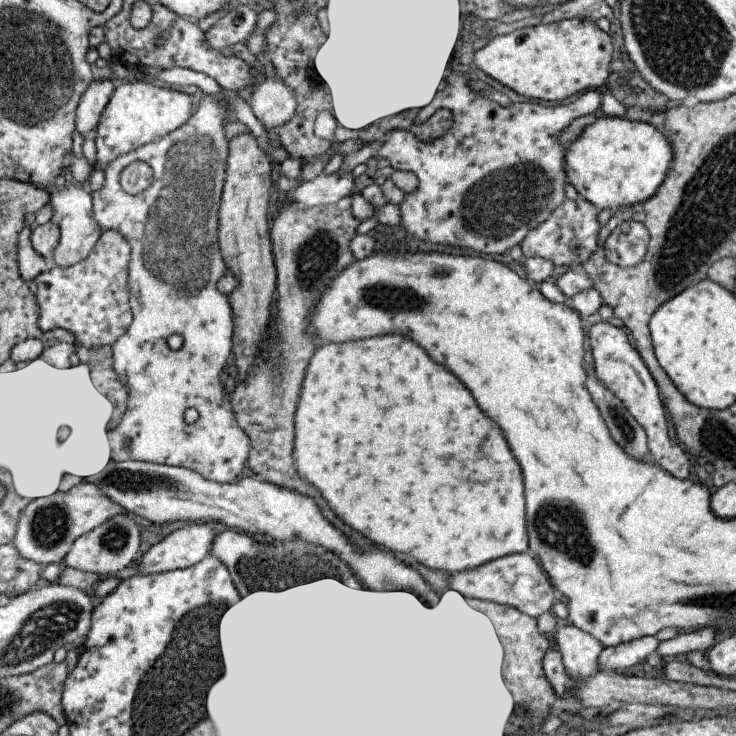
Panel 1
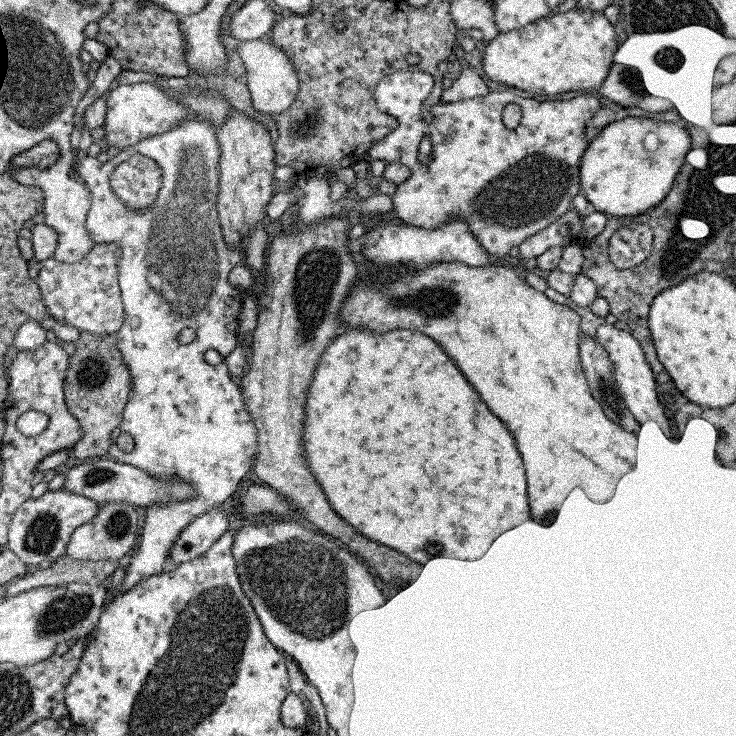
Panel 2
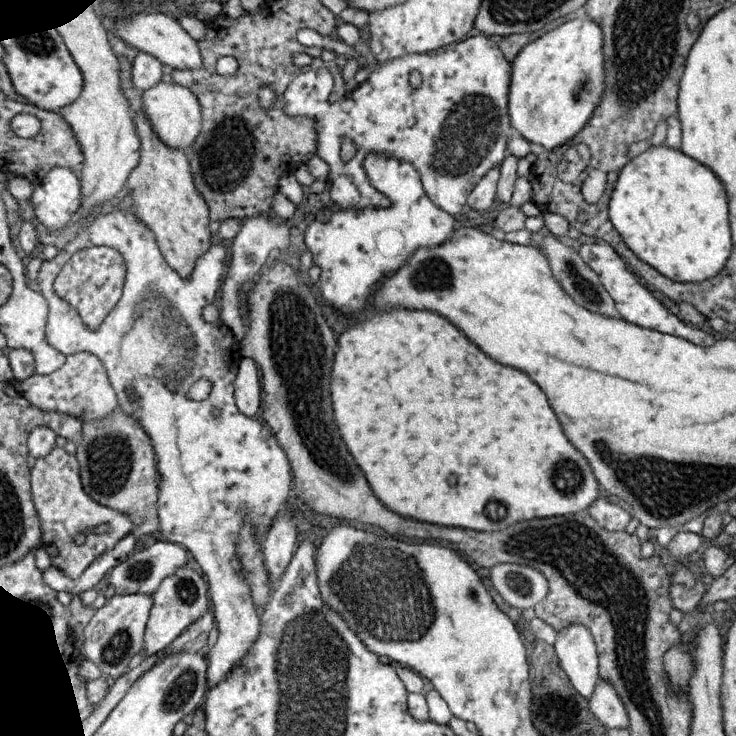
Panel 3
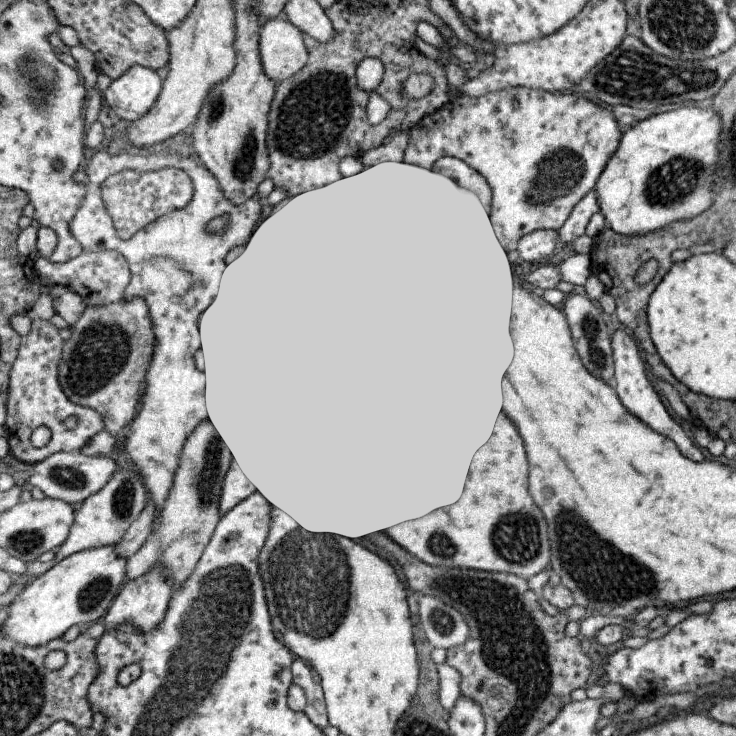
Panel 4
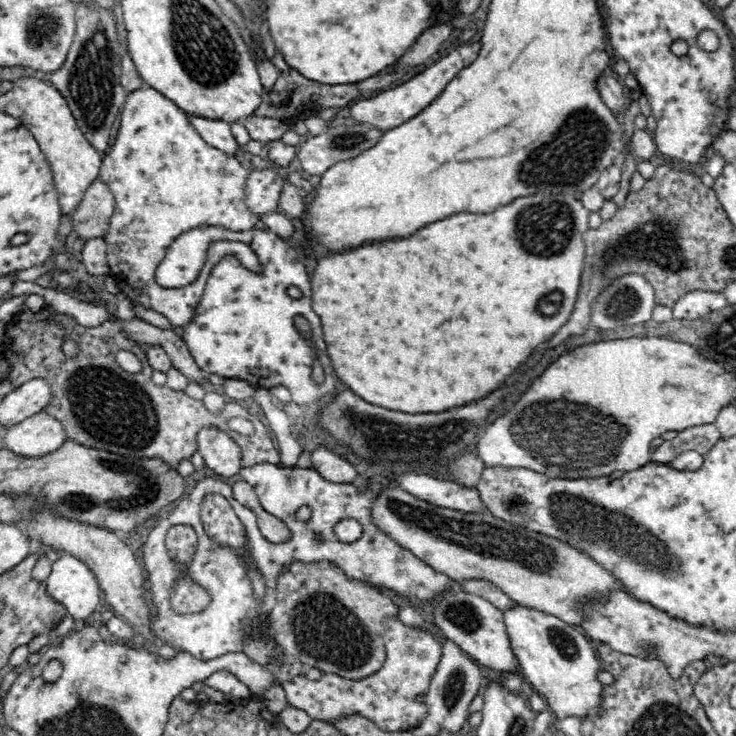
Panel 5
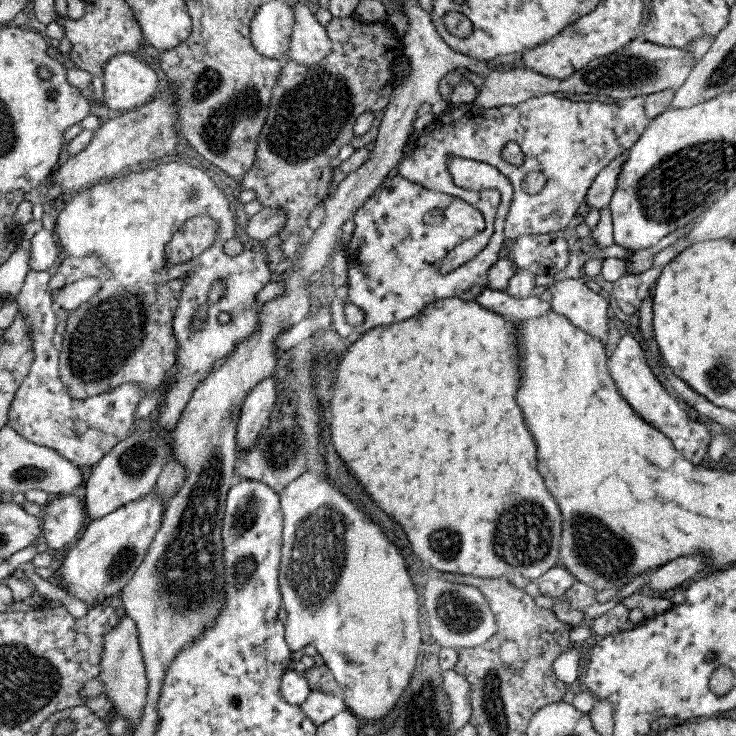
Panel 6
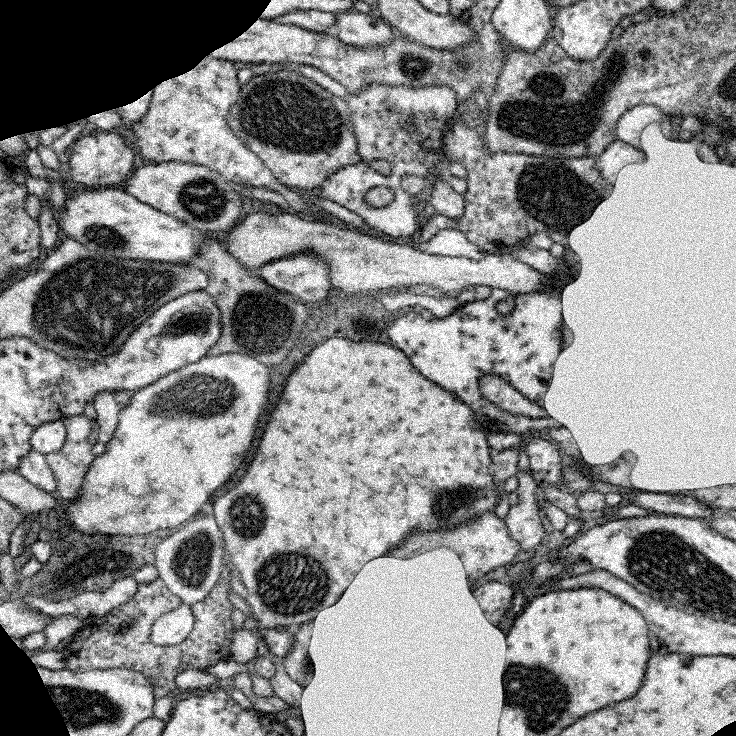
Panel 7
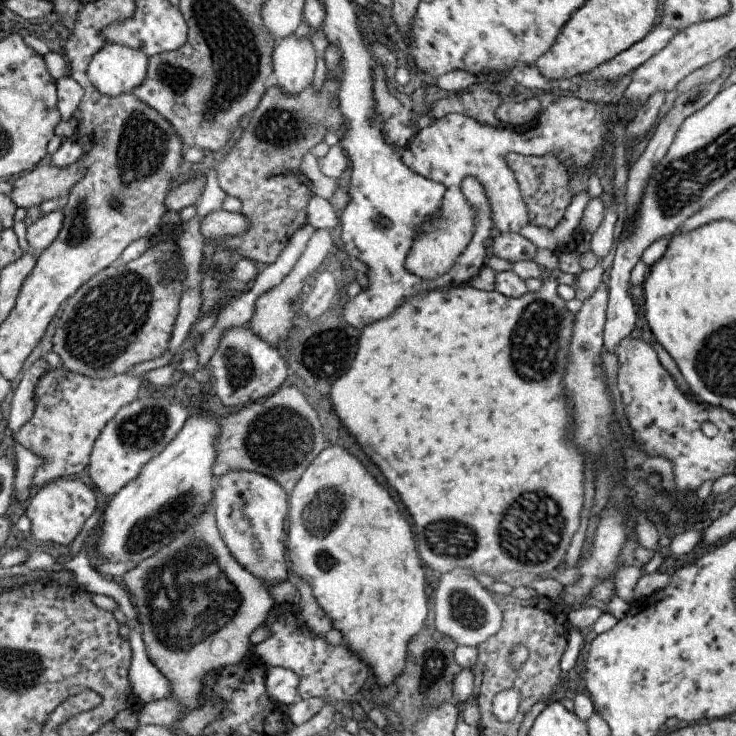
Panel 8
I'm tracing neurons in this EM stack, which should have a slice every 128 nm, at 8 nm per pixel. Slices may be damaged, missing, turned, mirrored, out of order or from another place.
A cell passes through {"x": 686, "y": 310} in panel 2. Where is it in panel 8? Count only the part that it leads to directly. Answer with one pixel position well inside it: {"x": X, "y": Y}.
{"x": 713, "y": 302}

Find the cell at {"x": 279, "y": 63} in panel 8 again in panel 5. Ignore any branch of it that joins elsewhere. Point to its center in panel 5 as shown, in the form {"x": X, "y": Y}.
{"x": 30, "y": 398}

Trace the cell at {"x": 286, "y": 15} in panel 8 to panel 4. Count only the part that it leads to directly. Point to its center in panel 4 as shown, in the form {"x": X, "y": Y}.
{"x": 282, "y": 52}

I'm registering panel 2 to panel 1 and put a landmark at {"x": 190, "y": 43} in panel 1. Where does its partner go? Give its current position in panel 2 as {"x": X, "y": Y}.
{"x": 190, "y": 43}

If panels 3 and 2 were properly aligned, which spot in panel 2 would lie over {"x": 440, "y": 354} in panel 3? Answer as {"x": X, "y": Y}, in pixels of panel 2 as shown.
{"x": 440, "y": 380}

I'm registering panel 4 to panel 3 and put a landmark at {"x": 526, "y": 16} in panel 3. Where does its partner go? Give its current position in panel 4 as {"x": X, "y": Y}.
{"x": 639, "y": 94}

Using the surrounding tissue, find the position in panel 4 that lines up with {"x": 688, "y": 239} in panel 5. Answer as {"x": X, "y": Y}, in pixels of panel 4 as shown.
{"x": 517, "y": 679}

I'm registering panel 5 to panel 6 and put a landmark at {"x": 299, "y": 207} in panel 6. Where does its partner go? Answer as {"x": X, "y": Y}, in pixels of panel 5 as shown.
{"x": 203, "y": 426}

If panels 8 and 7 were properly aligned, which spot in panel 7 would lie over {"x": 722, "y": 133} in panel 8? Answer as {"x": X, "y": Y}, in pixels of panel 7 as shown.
{"x": 735, "y": 582}

